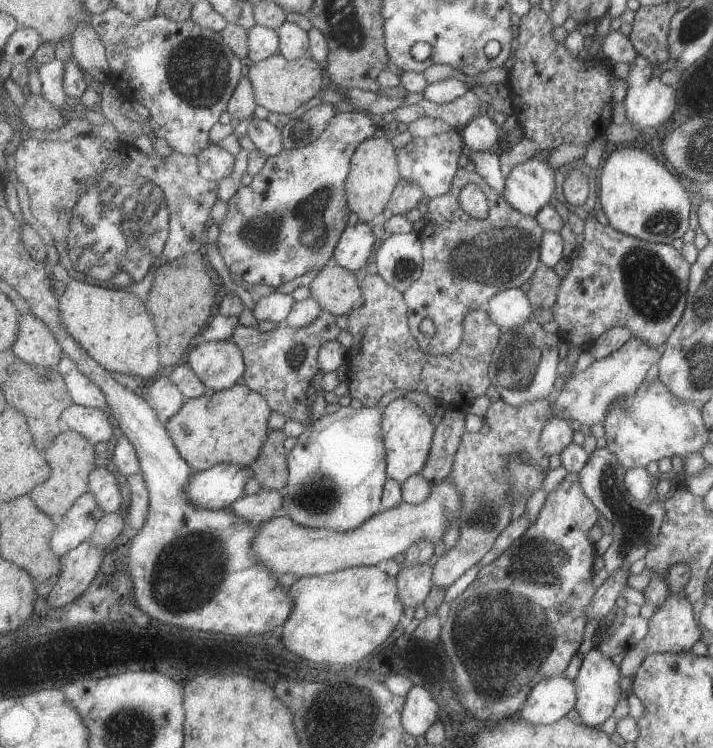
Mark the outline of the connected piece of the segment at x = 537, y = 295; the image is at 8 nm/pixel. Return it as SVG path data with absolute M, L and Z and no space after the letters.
M540 264L531 278L532 283L527 292L531 306L548 309L556 302L561 278L552 267Z

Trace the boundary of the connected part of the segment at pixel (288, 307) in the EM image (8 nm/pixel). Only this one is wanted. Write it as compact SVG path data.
M278 291L262 297L252 311L258 321L268 320L280 325L291 316L297 301L293 293L284 294Z

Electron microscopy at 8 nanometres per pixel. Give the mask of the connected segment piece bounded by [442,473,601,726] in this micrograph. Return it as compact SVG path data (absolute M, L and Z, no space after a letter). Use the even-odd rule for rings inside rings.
M567 473L565 478L547 494L544 504L538 513L537 519L529 525L526 532L521 532L522 535L504 554L498 557L493 563L486 565L482 572L478 575L476 582L462 594L451 602L451 613L449 619L444 623L442 640L456 664L456 672L458 675L456 693L460 696L459 700L465 708L470 708L476 718L482 720L483 724L488 726L497 723L499 720L512 718L512 714L516 714L520 708L523 708L524 701L531 694L531 690L539 684L540 681L550 678L554 675L564 675L564 671L570 662L570 658L580 648L582 640L584 640L584 626L586 626L587 616L585 610L592 602L596 589L592 583L594 572L594 560L598 557L596 546L590 541L588 531L596 524L601 514L594 506L594 503L584 494L581 478L579 473ZM560 604L567 604L569 610L561 612L558 610Z

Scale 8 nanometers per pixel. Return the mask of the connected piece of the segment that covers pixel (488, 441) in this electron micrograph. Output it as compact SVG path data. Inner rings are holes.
M494 396L492 403L484 415L485 423L491 430L487 434L471 433L467 431L464 435L462 446L458 451L455 465L448 481L455 483L457 489L463 497L463 524L461 524L461 537L458 544L440 557L435 564L435 584L439 587L450 588L455 582L464 576L473 566L476 566L486 558L486 554L497 546L500 536L512 524L512 499L513 482L511 472L508 468L515 458L521 459L524 463L533 467L538 467L544 473L548 470L549 454L541 447L543 426L553 414L553 406L548 399L534 399L522 404L522 406L512 406L502 397Z

